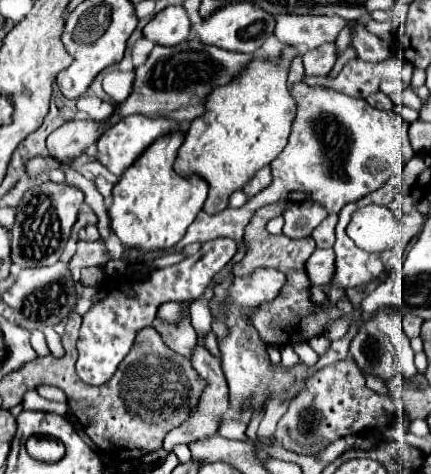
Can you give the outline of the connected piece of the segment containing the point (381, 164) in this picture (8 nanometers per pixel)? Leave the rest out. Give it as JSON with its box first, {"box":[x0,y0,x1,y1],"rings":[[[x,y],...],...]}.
{"box":[176,84,408,248],"rings":[[[294,84],[290,86],[290,96],[296,100],[296,118],[286,148],[272,162],[272,184],[250,198],[242,208],[226,208],[216,216],[200,212],[176,248],[184,248],[192,242],[208,242],[212,238],[232,238],[240,242],[246,224],[258,208],[280,200],[292,202],[292,192],[298,202],[316,200],[330,214],[338,214],[346,204],[378,190],[394,174],[390,166],[394,162],[392,158],[400,158],[402,172],[404,160],[400,150],[404,138],[408,138],[408,122],[400,114],[372,108],[366,100],[348,98],[346,94],[320,86]]]}

